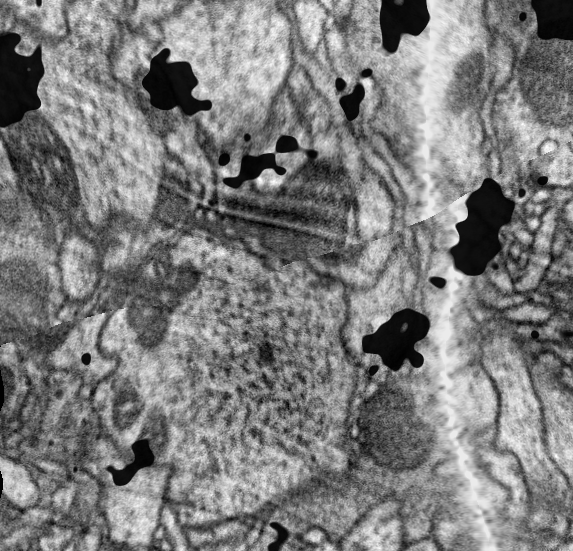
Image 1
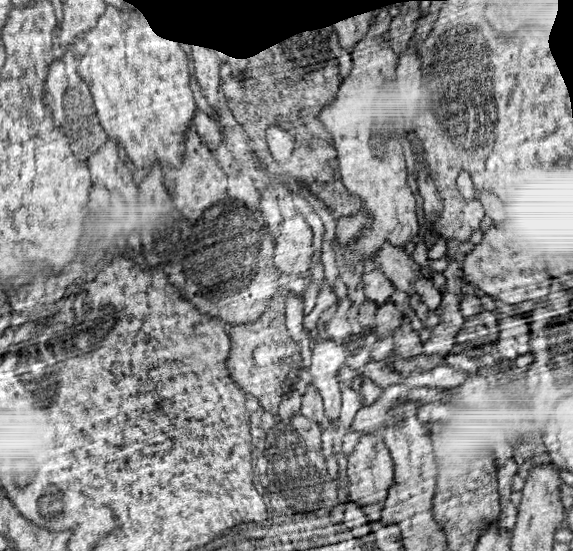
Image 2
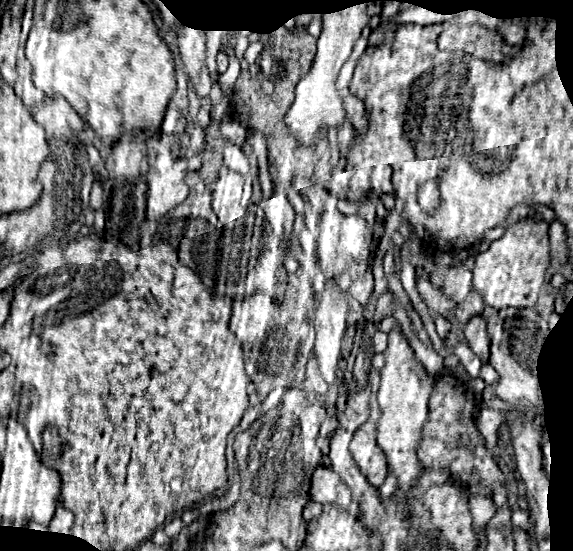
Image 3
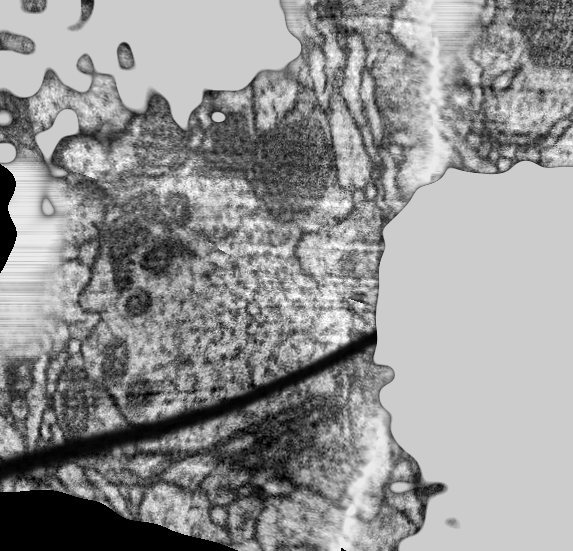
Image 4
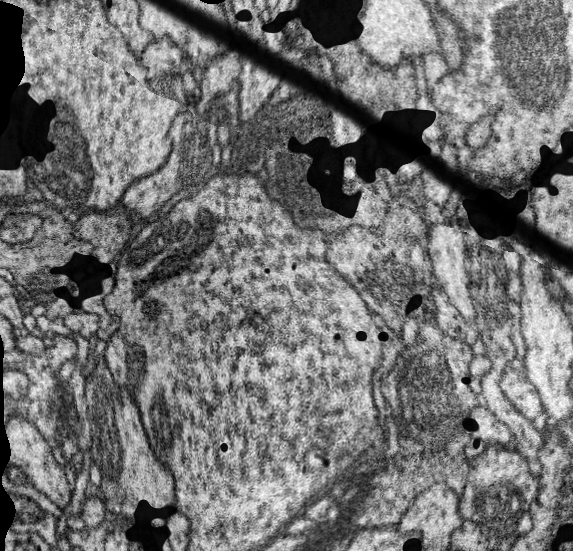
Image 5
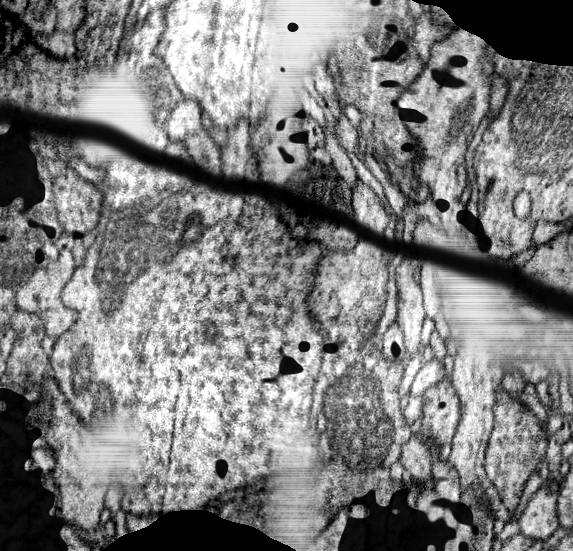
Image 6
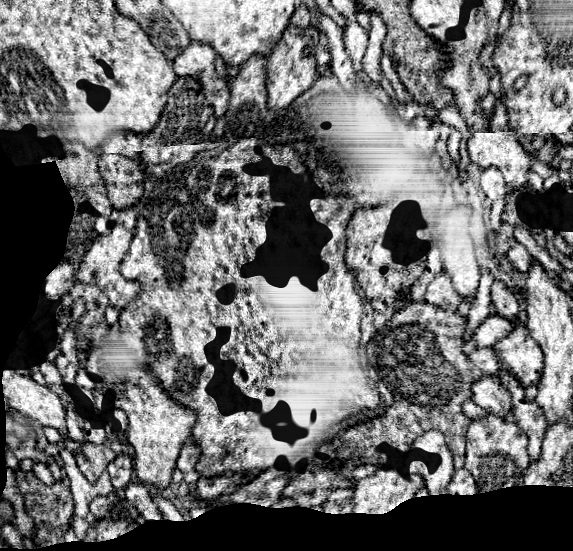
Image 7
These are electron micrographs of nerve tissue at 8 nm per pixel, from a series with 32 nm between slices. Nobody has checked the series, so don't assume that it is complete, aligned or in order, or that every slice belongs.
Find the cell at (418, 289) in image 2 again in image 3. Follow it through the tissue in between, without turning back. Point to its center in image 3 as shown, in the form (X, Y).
(337, 239)

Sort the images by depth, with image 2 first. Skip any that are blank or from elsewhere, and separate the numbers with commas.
2, 1, 6, 7, 4, 5, 3

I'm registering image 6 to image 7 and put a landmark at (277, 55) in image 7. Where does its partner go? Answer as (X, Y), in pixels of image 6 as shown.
(264, 122)

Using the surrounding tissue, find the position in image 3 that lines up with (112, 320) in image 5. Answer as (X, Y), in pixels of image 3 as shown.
(1, 357)

